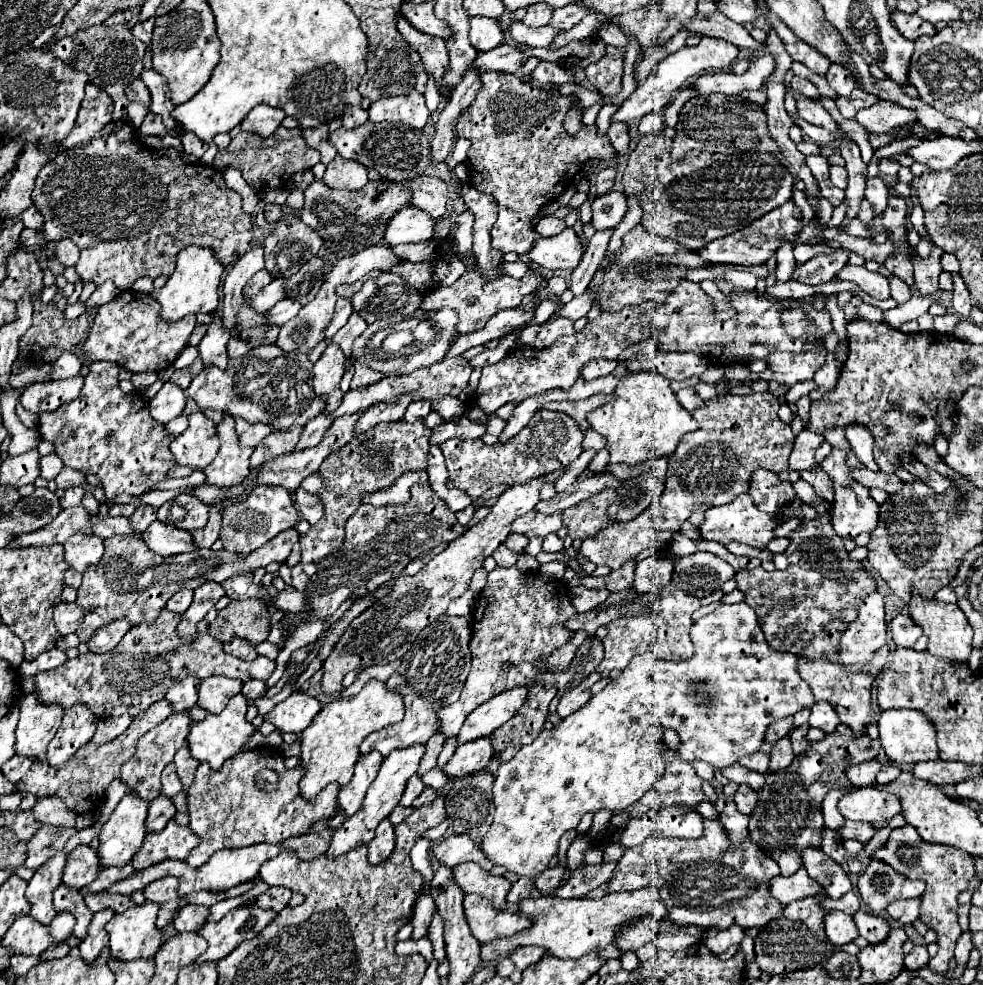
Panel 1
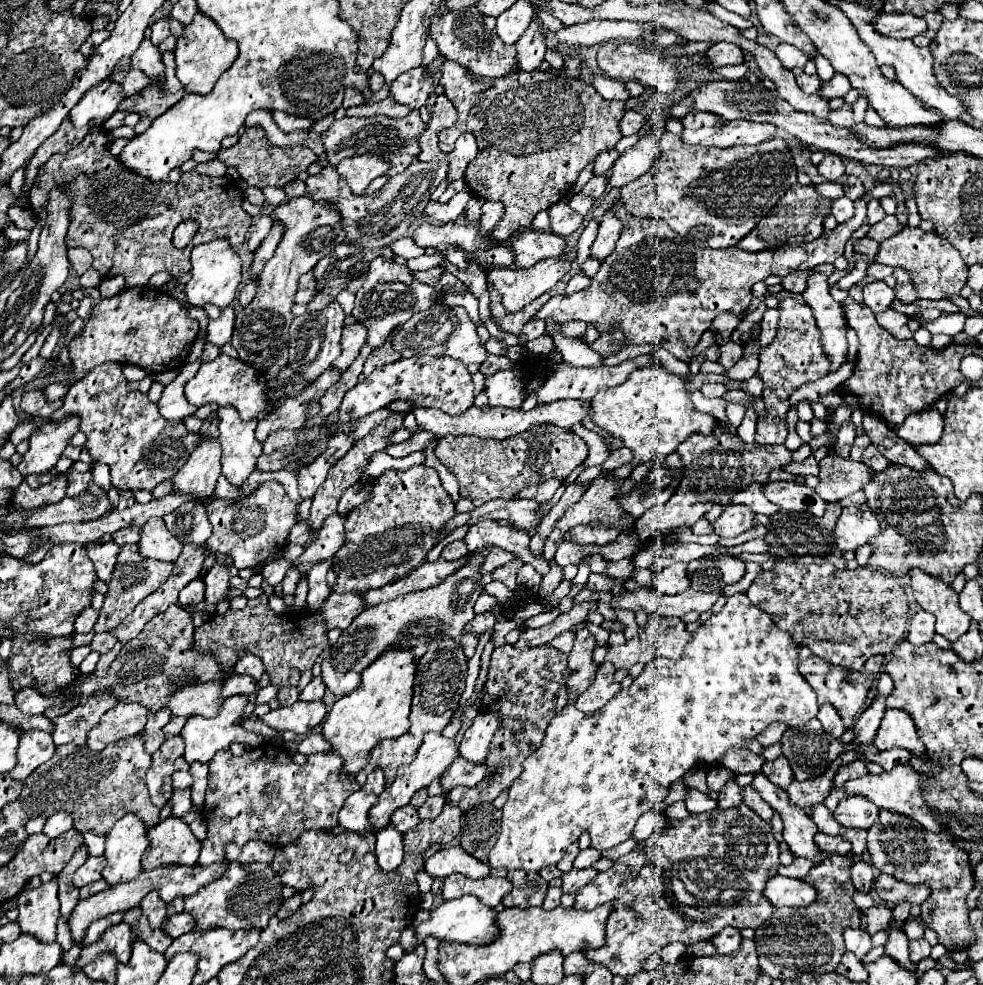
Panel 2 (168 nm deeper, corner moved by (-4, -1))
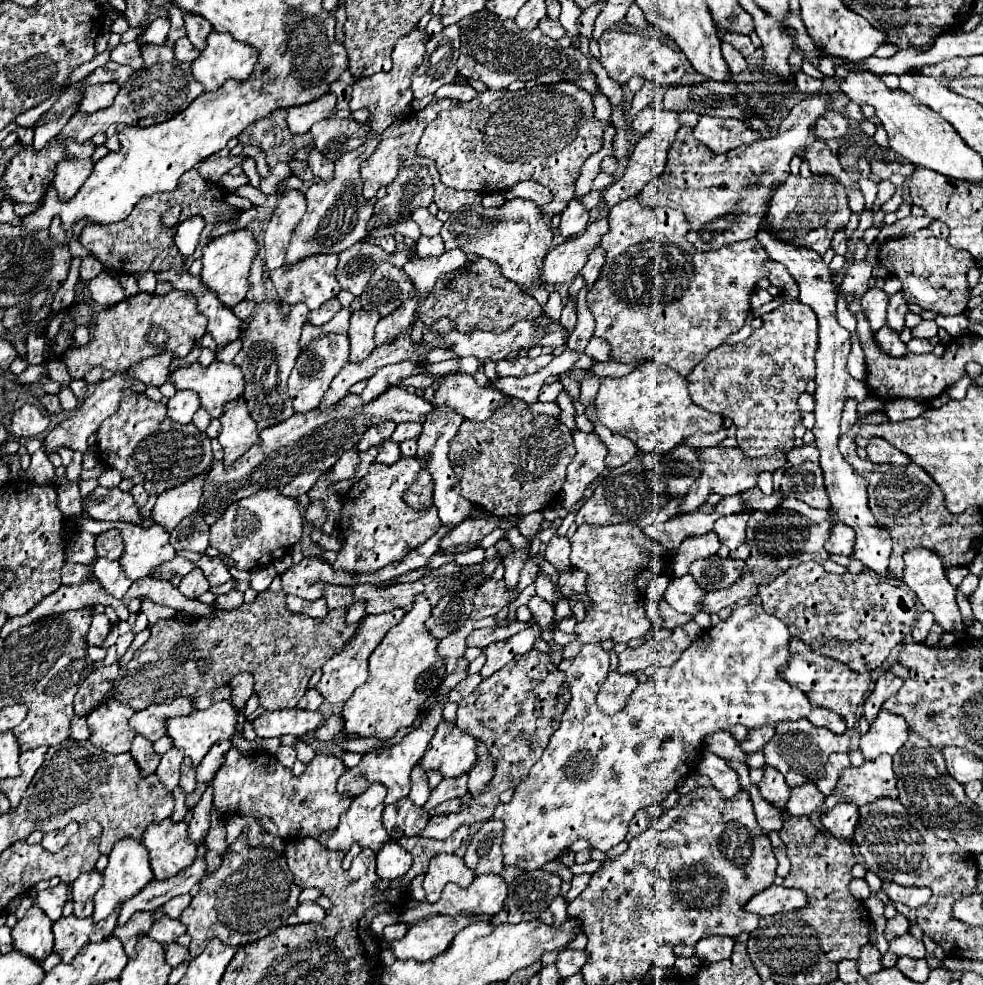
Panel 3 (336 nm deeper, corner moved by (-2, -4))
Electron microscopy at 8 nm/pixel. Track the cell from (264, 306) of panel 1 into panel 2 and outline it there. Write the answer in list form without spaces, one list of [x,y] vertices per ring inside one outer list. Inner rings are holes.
[[[307,273],[299,279],[299,289],[295,293],[295,303],[309,303],[315,295],[315,279],[313,273]]]

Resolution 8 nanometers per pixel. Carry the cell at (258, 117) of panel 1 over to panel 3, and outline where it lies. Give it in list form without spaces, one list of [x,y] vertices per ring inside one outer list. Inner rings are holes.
[[[325,94],[323,98],[317,98],[315,102],[309,102],[305,106],[297,106],[297,108],[289,108],[287,110],[287,124],[289,130],[295,134],[305,134],[309,132],[309,128],[327,118],[329,114],[335,112],[335,102],[337,98],[333,94]]]

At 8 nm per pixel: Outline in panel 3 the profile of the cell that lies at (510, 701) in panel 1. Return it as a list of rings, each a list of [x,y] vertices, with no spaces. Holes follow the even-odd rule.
[[[479,742],[477,746],[477,766],[473,766],[473,770],[469,772],[469,792],[473,796],[483,794],[487,782],[493,778],[495,772],[495,762],[489,756],[489,750],[483,742]]]

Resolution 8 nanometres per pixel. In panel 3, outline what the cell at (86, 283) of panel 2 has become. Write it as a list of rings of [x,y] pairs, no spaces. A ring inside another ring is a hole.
[[[105,272],[99,274],[97,278],[93,278],[93,282],[89,282],[89,292],[91,292],[93,302],[97,302],[101,306],[111,306],[111,304],[125,300],[125,292],[123,292],[121,284],[117,282],[117,278],[113,278]]]

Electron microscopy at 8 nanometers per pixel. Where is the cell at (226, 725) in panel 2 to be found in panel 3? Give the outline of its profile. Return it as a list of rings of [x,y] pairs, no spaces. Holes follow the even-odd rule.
[[[223,700],[207,710],[193,710],[193,714],[183,718],[169,718],[167,736],[173,740],[175,748],[183,748],[185,756],[193,760],[193,766],[199,766],[217,740],[231,738],[235,722],[237,712],[229,700]]]

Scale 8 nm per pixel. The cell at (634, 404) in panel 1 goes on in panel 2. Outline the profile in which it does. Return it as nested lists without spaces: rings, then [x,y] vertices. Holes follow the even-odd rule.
[[[661,365],[635,369],[623,385],[599,391],[599,395],[591,401],[591,419],[601,429],[623,441],[623,445],[633,451],[635,463],[663,459],[691,433],[709,435],[715,429],[715,417],[693,407],[683,379]]]

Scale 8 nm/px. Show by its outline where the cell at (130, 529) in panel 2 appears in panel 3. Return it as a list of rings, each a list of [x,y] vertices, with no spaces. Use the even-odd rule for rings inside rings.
[[[117,528],[107,530],[107,532],[101,532],[99,536],[95,536],[95,550],[97,550],[95,558],[119,560],[119,556],[123,554],[123,542],[121,542],[119,530]]]

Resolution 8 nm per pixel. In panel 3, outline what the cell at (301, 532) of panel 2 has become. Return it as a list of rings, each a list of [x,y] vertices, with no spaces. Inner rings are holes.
[[[315,500],[307,510],[305,510],[305,520],[307,524],[315,526],[315,528],[321,528],[327,520],[327,508],[323,506],[321,500]]]

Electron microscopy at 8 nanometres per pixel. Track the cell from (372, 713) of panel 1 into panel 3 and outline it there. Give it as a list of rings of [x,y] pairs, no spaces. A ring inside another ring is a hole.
[[[419,594],[405,618],[393,626],[393,630],[389,630],[389,634],[373,650],[369,656],[367,682],[359,686],[343,706],[341,714],[345,718],[345,734],[389,740],[399,728],[411,726],[417,720],[421,704],[433,694],[433,690],[439,688],[447,676],[445,662],[437,654],[439,638],[431,636],[425,628],[429,616],[431,604],[423,594]]]

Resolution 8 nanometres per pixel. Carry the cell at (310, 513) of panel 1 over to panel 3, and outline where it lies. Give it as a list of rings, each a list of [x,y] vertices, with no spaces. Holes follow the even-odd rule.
[[[301,474],[301,476],[293,478],[293,482],[289,482],[289,484],[281,490],[281,494],[283,494],[283,496],[289,496],[289,498],[297,498],[297,496],[305,494],[305,492],[317,482],[319,476],[323,476],[323,474]]]

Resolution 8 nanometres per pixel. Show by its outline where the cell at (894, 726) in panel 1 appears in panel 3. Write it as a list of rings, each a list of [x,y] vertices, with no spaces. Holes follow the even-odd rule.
[[[887,710],[877,714],[877,720],[871,724],[869,732],[861,736],[859,750],[865,760],[877,758],[879,754],[897,754],[897,750],[905,744],[909,730],[901,716],[893,716]]]

